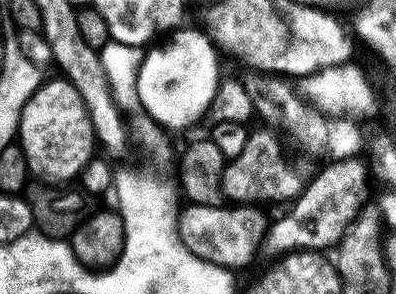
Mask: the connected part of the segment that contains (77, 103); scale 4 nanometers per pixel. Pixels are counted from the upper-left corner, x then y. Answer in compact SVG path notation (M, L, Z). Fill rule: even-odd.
M56 77L50 81L42 82L37 92L27 101L21 114L21 122L17 124L17 135L23 153L27 157L27 165L34 176L37 175L45 183L65 183L68 179L76 180L87 165L87 161L95 155L95 136L93 122L89 110L85 108L83 97L64 77Z

